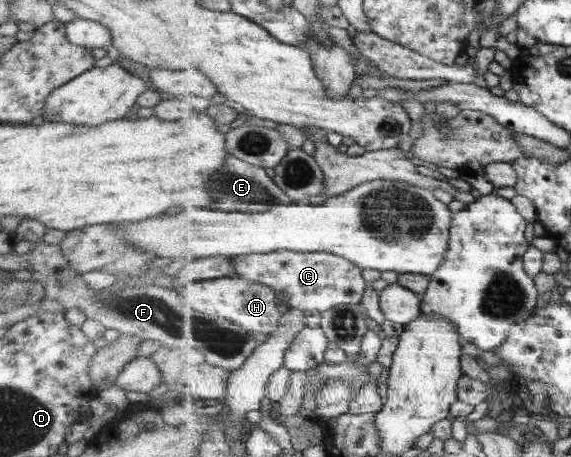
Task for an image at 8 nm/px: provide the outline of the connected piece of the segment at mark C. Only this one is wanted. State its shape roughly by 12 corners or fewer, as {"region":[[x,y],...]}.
{"region":[[327,252],[235,257],[236,276],[321,314],[359,304],[362,268]]}

